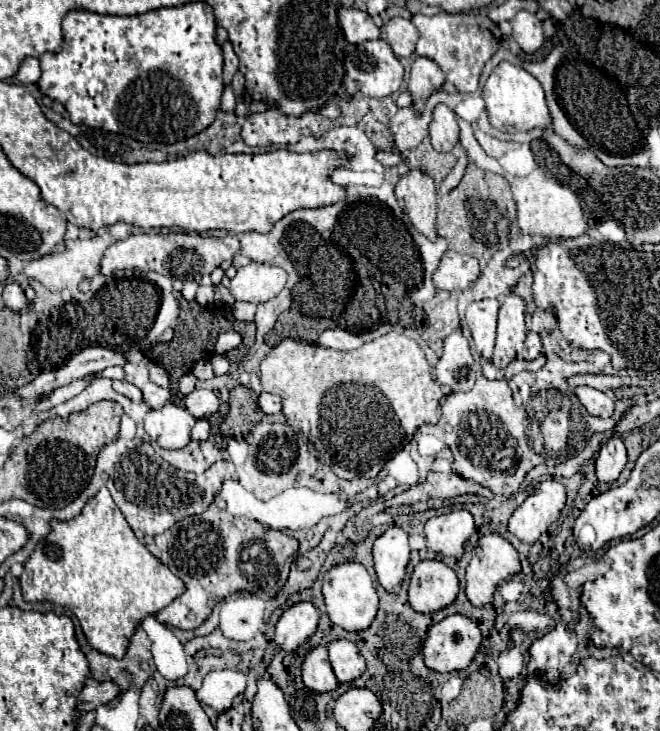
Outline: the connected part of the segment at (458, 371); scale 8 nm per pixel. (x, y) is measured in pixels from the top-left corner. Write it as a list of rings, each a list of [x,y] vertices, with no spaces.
[[[456,329],[444,339],[444,353],[434,369],[436,381],[444,387],[450,387],[452,391],[470,391],[474,387],[474,375],[468,375],[472,363],[474,363],[474,359],[472,359],[470,347],[468,347],[468,339],[462,335],[462,329]]]

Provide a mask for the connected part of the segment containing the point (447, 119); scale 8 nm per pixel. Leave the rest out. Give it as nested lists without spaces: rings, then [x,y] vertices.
[[[444,103],[434,107],[432,113],[432,121],[428,125],[428,133],[430,133],[430,141],[432,147],[440,153],[446,153],[454,147],[454,143],[458,141],[458,123],[456,123],[456,113],[446,107]]]

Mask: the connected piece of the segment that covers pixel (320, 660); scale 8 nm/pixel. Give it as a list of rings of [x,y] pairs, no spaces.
[[[324,645],[310,649],[302,661],[302,681],[312,691],[332,691],[338,687],[338,679],[330,667],[328,651]]]

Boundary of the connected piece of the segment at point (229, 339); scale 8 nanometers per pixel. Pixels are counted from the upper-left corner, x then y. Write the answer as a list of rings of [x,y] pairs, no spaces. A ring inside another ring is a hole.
[[[224,331],[216,339],[216,353],[227,353],[242,343],[242,335],[238,331]]]

